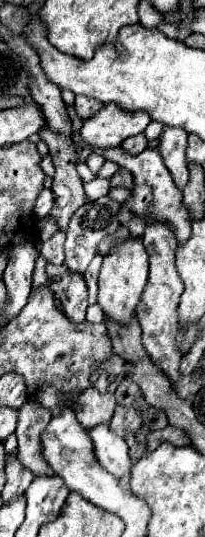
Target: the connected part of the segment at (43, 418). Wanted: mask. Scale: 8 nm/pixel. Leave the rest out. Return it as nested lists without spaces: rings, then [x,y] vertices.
[[[27,401],[19,409],[19,423],[17,423],[17,459],[33,473],[33,475],[53,475],[45,457],[41,457],[41,433],[45,425],[49,425],[53,413],[49,409],[41,409],[35,401]]]

